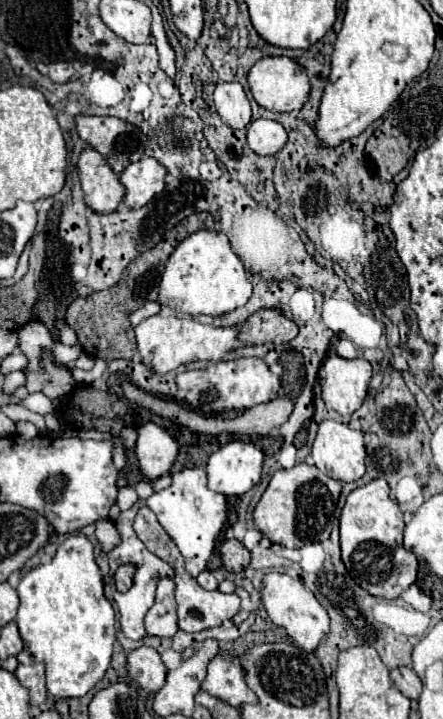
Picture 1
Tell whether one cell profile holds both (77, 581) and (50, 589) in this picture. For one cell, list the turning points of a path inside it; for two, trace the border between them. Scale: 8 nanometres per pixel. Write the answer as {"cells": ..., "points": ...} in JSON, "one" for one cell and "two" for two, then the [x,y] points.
{"cells":"one","points":[[64,582]]}

